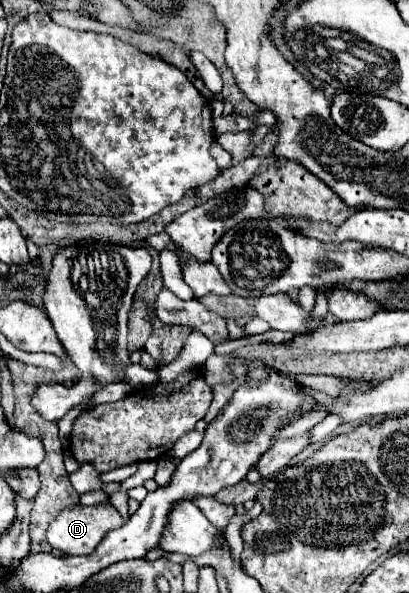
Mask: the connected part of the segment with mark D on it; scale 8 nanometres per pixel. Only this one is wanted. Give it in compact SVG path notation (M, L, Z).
M74 505L72 509L62 511L48 527L48 543L54 549L60 549L64 555L90 555L96 545L112 531L120 529L126 519L116 511L114 505L94 505L94 509L86 505Z

